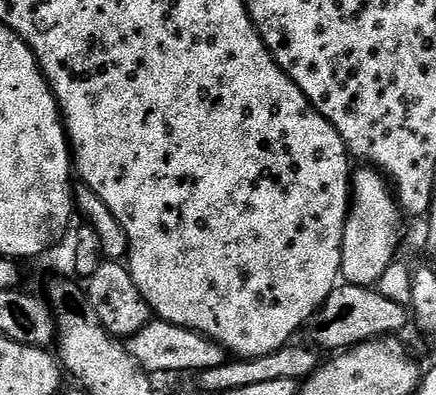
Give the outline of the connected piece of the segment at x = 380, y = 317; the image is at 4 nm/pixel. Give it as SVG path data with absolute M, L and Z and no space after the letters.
M341 283L330 294L330 298L326 298L324 307L318 313L318 320L321 320L321 324L316 328L315 347L325 353L328 351L328 354L339 354L368 340L395 337L407 324L409 326L410 312L405 305L390 302L390 298L386 298L375 287L363 288Z

